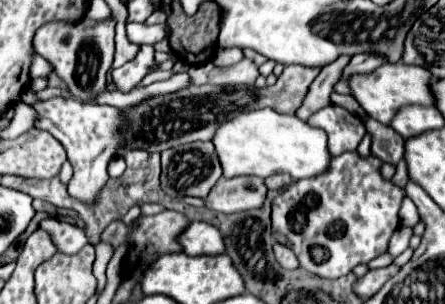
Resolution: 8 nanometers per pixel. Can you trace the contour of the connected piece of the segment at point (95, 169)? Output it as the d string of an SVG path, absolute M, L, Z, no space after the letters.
M63 96L37 102L33 108L39 112L35 126L53 134L67 150L67 160L73 168L73 178L67 184L69 196L89 206L97 204L97 196L101 194L101 188L109 180L107 164L125 146L125 128L127 128L125 110L107 104L85 104L77 102L75 98L63 98Z

